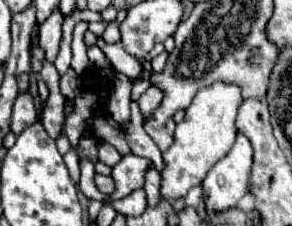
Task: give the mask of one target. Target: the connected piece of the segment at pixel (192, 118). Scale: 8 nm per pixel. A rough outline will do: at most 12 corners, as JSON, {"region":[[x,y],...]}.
{"region":[[196,92],[164,152],[164,200],[186,196],[228,154],[242,92]]}

